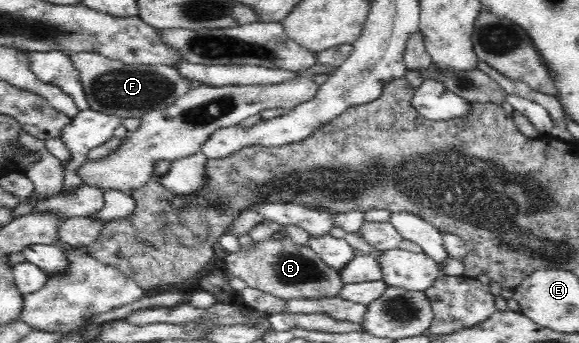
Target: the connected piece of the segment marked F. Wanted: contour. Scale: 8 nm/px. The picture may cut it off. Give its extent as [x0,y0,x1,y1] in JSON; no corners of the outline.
[71,52,191,118]

